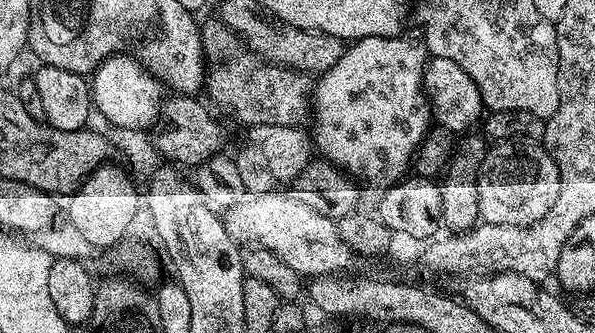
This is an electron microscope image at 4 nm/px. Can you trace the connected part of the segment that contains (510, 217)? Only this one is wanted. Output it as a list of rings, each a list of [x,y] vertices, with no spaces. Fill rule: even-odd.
[[[535,142],[507,143],[511,144],[499,144],[496,148],[494,145],[487,149],[487,157],[477,180],[479,219],[484,224],[496,224],[499,228],[528,228],[553,210],[553,202],[557,202],[557,194],[561,190],[559,171],[546,147]]]

